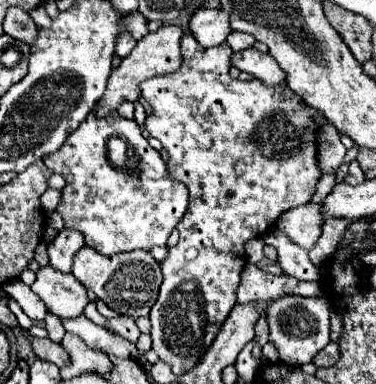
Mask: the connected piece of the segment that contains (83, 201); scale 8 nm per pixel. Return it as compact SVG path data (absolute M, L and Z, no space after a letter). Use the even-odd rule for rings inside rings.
M90 112L80 128L68 136L64 146L42 160L50 172L62 174L66 180L62 200L56 208L56 212L64 218L64 226L82 232L86 244L106 256L138 248L150 250L154 246L166 246L170 232L188 208L186 184L172 180L160 152L142 138L138 124L134 124L134 120L120 118L116 112L102 120ZM110 136L132 140L132 144L136 142L132 148L140 156L140 172L134 174L134 180L130 180L128 174L118 172L108 162L106 142Z

